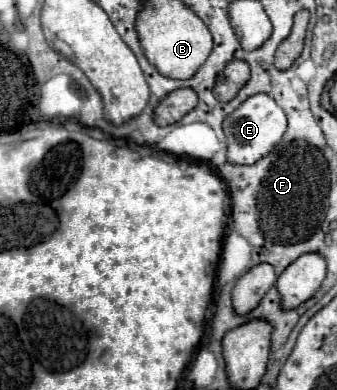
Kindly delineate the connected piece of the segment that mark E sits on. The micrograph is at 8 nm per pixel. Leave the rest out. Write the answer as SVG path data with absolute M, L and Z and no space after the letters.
M265 92L249 96L235 112L231 112L223 122L223 132L227 136L227 160L233 164L251 164L267 156L279 142L287 128L287 118L283 108Z

